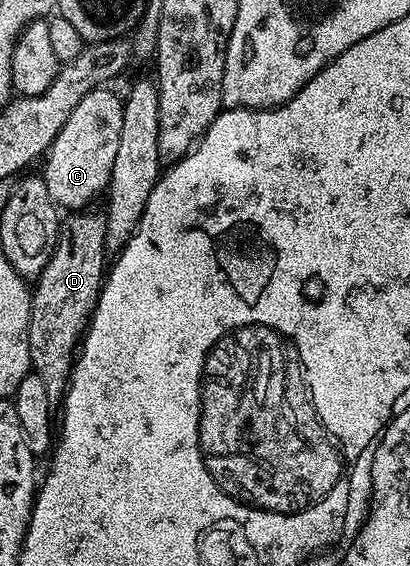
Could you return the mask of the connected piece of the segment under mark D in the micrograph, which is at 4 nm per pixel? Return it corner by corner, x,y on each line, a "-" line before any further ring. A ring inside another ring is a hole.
76,210
61,219
54,254
50,254
50,262
46,262
31,289
28,341
32,372
42,378
53,406
59,405
68,391
76,353
88,331
88,321
96,310
96,300
106,279
105,213
92,211

